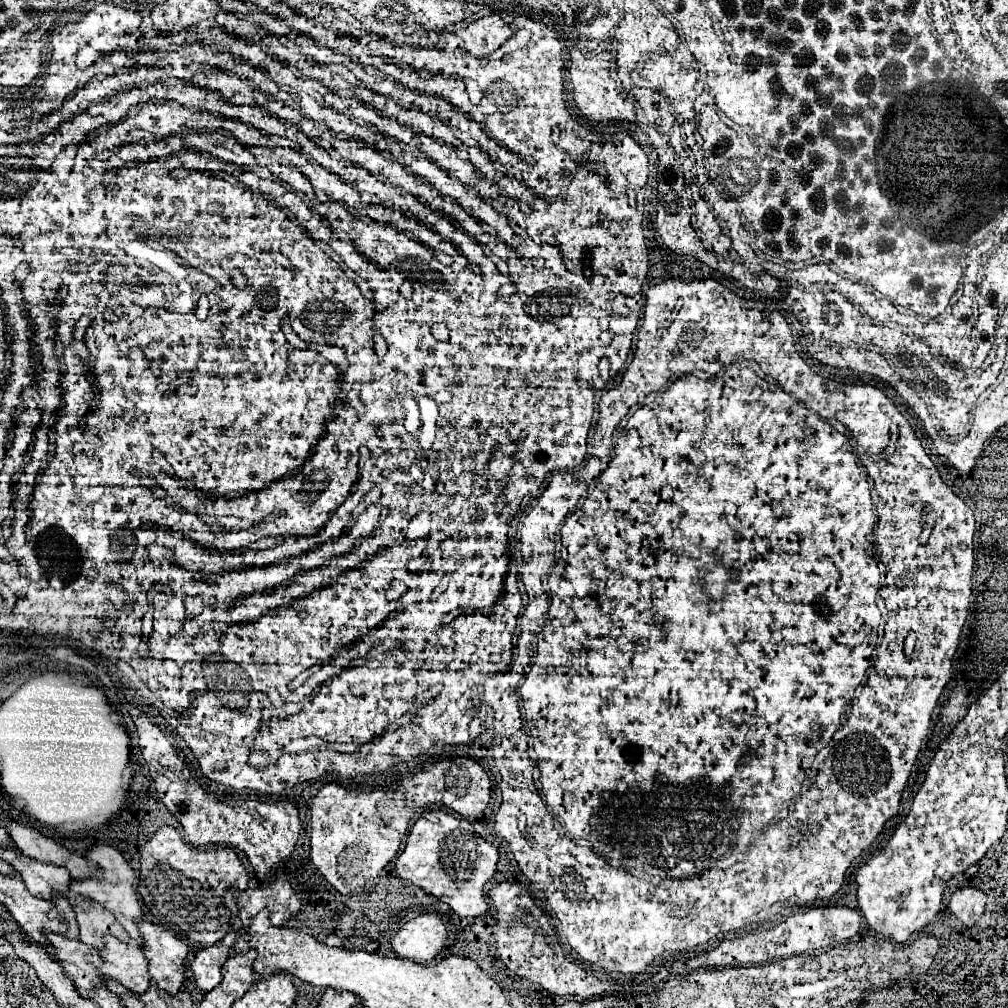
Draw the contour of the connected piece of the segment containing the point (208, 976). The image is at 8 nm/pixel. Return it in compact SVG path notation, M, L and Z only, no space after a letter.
M205 946L195 954L191 962L191 970L197 986L203 992L213 990L221 982L221 966L225 964L227 958L229 958L229 948L225 946L217 946L217 948Z

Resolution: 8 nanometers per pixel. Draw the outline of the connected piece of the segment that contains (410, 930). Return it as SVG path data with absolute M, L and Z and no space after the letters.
M429 912L403 922L393 934L393 942L389 942L389 956L409 958L417 964L431 964L445 948L447 920L449 916Z

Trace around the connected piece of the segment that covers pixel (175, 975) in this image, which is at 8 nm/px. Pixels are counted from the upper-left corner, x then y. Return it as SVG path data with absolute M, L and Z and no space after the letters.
M147 920L139 922L139 932L145 940L143 952L149 960L149 974L155 984L169 994L181 992L185 984L185 960L189 946Z

